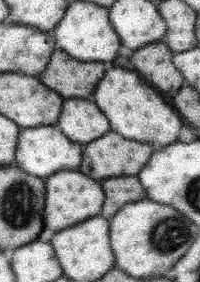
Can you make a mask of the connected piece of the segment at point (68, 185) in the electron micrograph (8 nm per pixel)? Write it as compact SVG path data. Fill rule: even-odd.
M60 170L51 174L45 180L45 212L43 212L43 224L57 232L63 230L81 220L87 220L91 216L99 215L101 204L104 201L104 192L99 182L87 178L81 172L75 170Z

